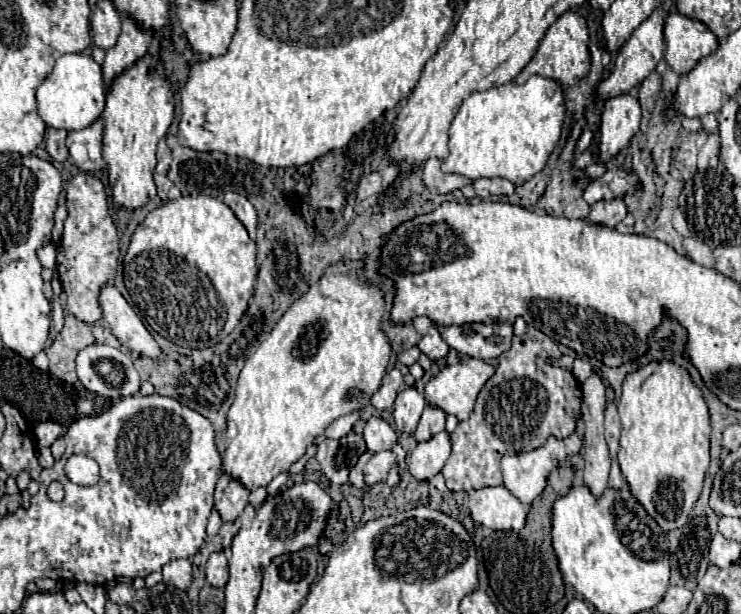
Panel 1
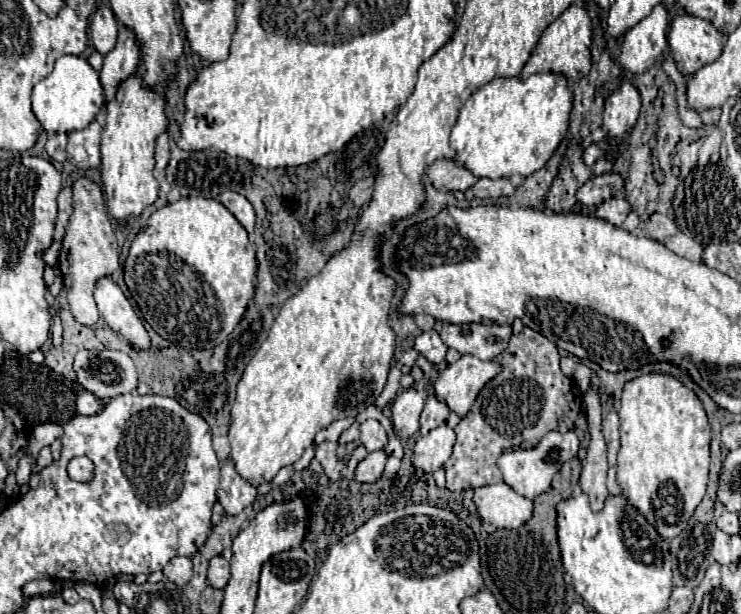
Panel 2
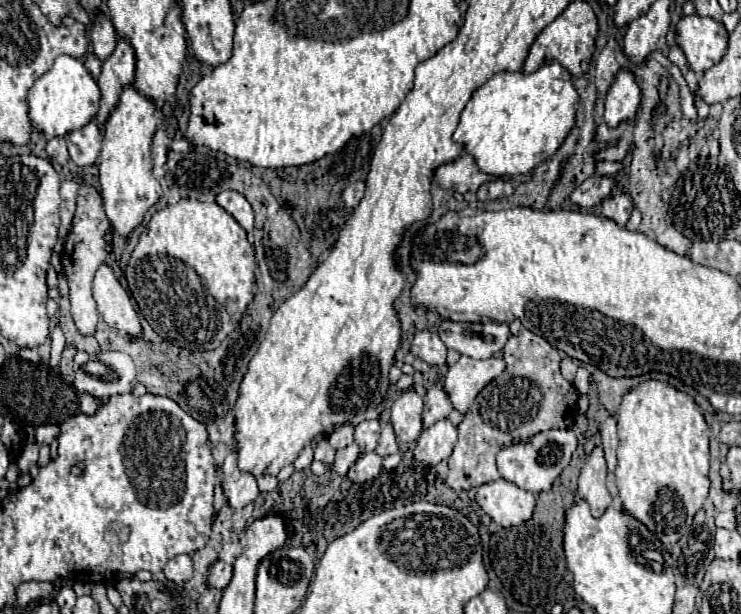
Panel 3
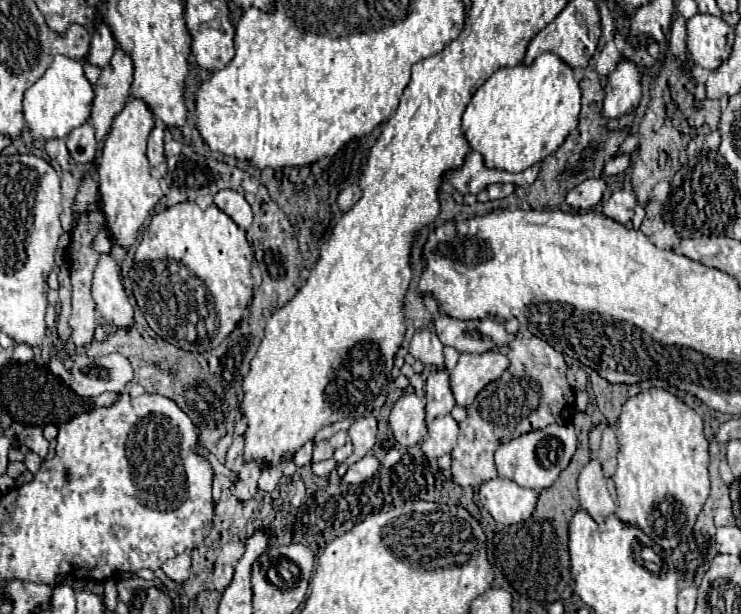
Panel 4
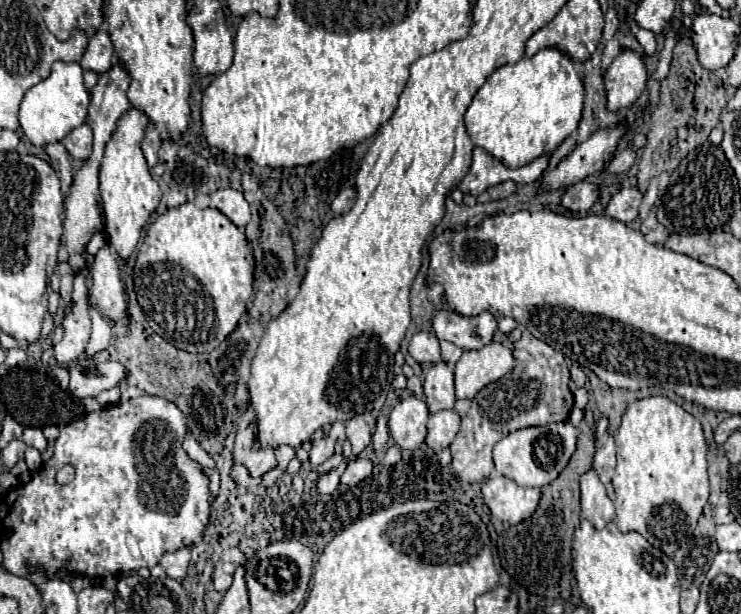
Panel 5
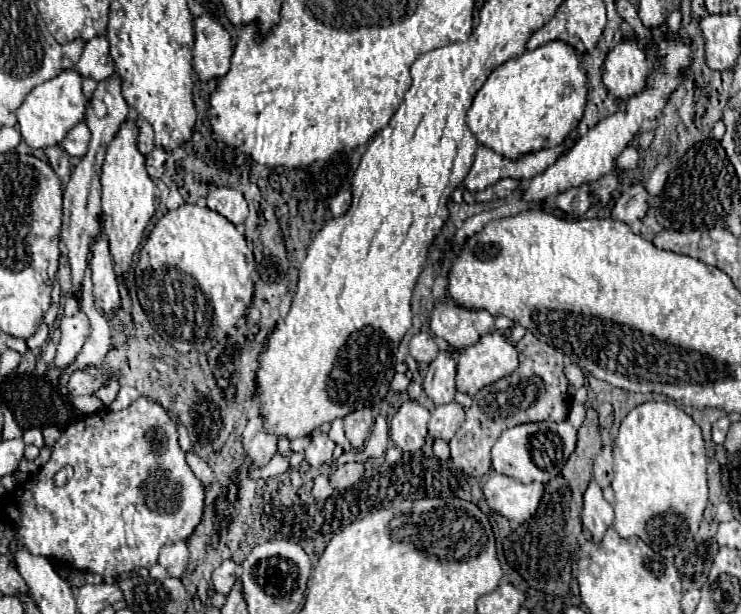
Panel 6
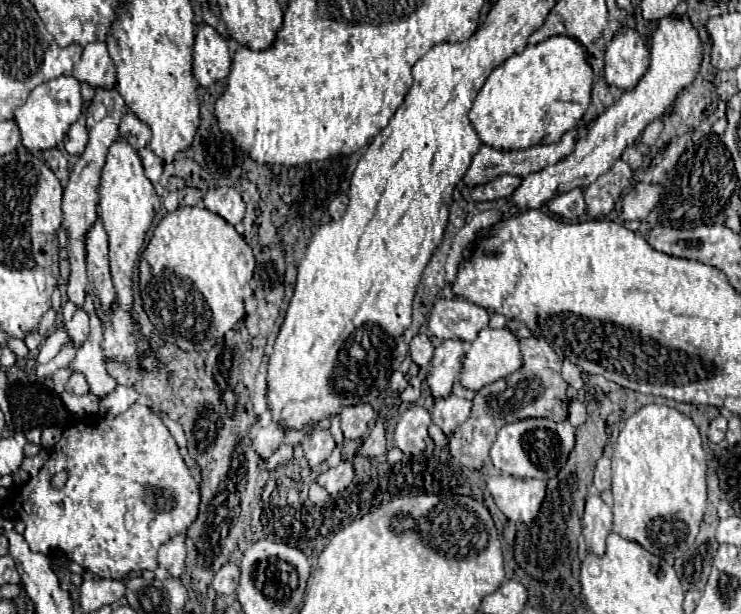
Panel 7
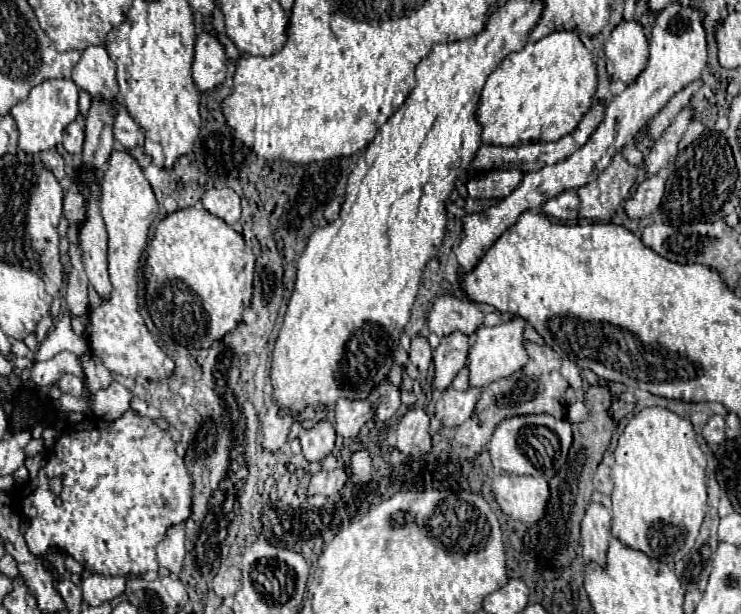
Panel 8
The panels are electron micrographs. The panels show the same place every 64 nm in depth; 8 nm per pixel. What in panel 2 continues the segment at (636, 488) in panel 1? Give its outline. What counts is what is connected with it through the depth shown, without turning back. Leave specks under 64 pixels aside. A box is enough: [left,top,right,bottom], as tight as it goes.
[618,372,710,540]

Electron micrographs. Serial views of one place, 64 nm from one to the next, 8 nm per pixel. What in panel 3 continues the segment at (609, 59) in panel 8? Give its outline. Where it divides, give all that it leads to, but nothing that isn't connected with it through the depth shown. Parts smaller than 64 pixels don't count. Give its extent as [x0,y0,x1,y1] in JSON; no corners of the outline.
[604,70,640,128]

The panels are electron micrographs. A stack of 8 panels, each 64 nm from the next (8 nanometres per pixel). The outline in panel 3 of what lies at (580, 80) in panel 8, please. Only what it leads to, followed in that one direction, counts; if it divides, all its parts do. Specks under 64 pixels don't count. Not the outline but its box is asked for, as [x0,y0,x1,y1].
[452,60,578,178]

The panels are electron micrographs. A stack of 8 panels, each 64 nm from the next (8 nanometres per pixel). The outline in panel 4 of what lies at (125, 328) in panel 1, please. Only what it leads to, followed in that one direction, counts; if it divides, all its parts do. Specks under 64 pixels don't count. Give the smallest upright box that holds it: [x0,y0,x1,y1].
[92,254,134,328]

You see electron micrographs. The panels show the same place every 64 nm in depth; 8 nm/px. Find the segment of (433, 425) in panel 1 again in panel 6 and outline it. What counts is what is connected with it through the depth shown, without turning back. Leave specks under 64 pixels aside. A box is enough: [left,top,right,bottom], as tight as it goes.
[424,352,456,406]

